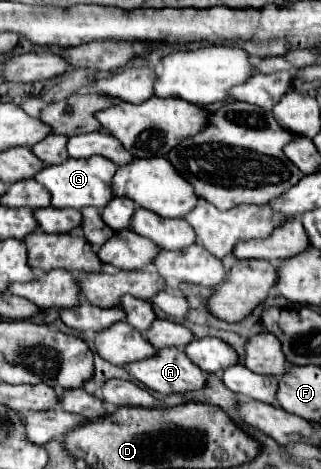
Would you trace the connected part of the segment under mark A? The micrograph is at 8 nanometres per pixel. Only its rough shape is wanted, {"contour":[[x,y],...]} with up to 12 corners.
{"contour":[[177,347],[125,365],[157,393],[205,385],[205,373]]}

